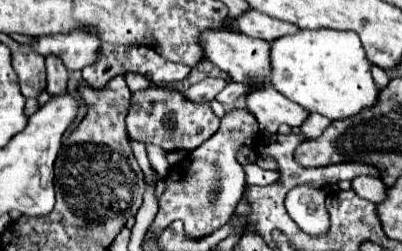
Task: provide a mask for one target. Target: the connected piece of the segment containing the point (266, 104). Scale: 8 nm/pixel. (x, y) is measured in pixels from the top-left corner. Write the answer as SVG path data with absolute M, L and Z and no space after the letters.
M271 85L251 89L247 93L247 105L259 121L261 135L275 133L281 123L287 123L289 127L301 127L309 117L301 105L289 101Z

